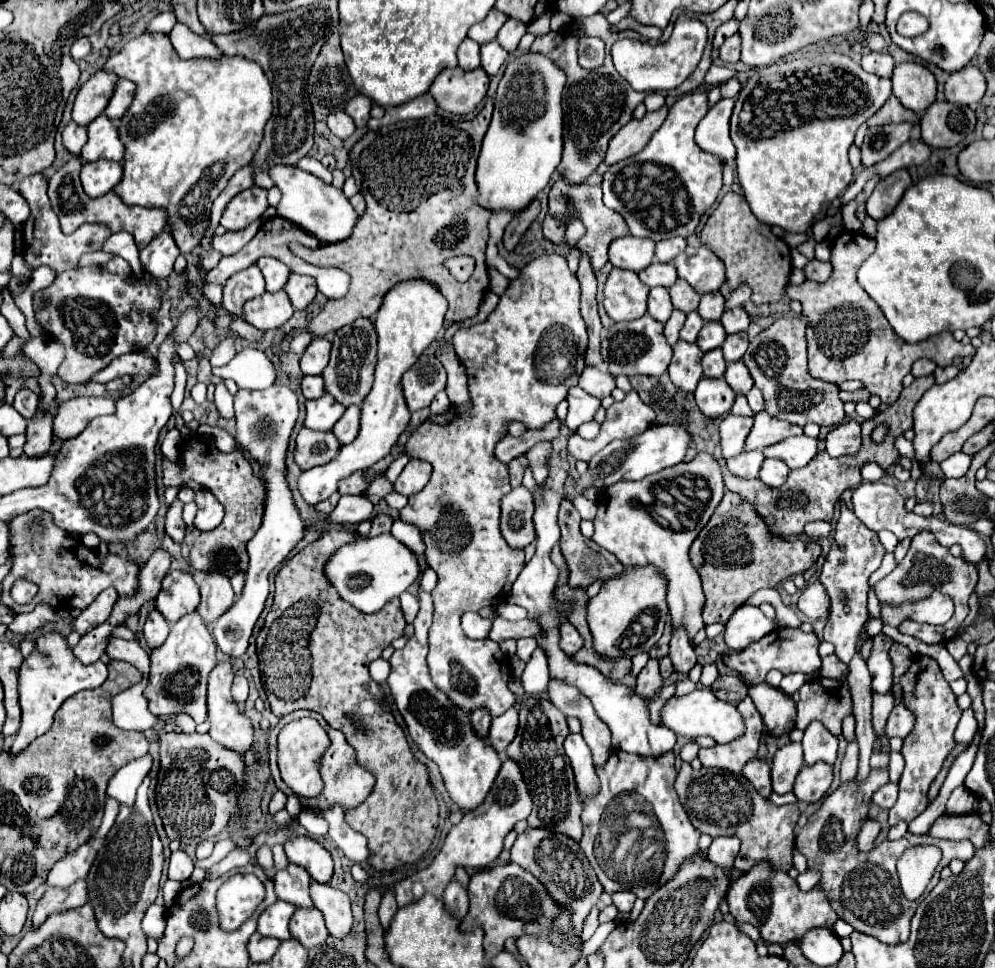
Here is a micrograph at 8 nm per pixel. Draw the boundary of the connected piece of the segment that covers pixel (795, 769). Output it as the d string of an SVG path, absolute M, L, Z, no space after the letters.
M787 743L777 749L771 765L773 791L777 795L785 795L793 789L793 781L803 767L803 747L801 743Z

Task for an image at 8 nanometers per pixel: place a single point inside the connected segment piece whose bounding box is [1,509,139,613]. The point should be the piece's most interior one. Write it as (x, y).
(69, 575)

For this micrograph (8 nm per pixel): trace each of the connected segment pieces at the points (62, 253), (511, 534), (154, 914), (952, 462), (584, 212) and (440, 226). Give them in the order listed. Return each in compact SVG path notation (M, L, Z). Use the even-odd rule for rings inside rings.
M41 173L25 177L19 185L19 193L27 199L27 203L31 207L31 217L27 219L25 229L23 229L23 259L31 271L35 271L37 267L43 267L43 265L51 267L57 275L63 271L75 269L75 267L79 267L81 255L99 251L111 235L111 229L107 225L99 225L99 223L85 223L71 235L61 233L57 213L53 211L49 197L47 197L47 181L43 179Z
M519 485L501 501L501 533L515 549L525 549L535 539L533 527L533 497Z
M151 905L145 913L145 919L143 919L143 931L149 935L149 937L155 937L159 939L161 933L165 929L165 907L161 905Z
M962 451L940 463L945 478L961 478L968 471L972 456L965 455Z
M559 179L553 183L553 187L549 191L549 211L543 221L543 237L553 245L567 245L565 231L567 231L569 223L561 223L561 221L565 215L569 215L569 219L579 217L581 223L585 225L585 235L577 241L577 249L591 257L591 265L595 271L599 271L609 261L609 257L607 257L609 243L617 237L629 235L629 227L627 227L625 219L617 211L605 207L605 203L601 201L601 195L603 193L601 193L599 185L589 185L587 181L583 181L579 185L567 185L563 179Z
M487 101L481 113L471 121L431 115L419 121L395 123L377 131L367 131L355 147L349 149L349 165L367 203L351 237L317 249L291 243L291 251L307 263L337 267L351 275L349 295L325 303L321 313L309 323L307 329L313 335L325 335L359 317L375 315L393 285L409 279L425 279L439 285L437 289L449 303L447 321L463 321L477 313L489 287L485 249L491 211L477 203L479 189L475 183L475 169L491 113L493 103ZM457 255L471 255L477 261L473 275L463 285L443 269L443 261Z

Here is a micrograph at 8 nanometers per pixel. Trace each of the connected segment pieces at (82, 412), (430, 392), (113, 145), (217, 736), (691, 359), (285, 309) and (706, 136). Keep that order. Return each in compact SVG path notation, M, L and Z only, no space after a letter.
M75 397L59 405L59 413L53 421L53 435L59 439L77 437L95 417L115 413L115 401L111 397Z
M421 355L417 363L403 375L401 385L405 385L405 401L409 411L419 411L429 407L435 393L447 383L447 373L435 355Z
M99 115L95 121L87 125L89 139L81 151L81 157L85 161L97 161L97 159L111 159L111 161L123 161L125 145L119 139L117 125L107 119L105 115Z
M215 667L211 671L209 687L207 687L207 711L209 711L209 723L211 723L209 735L215 741L221 741L221 745L243 753L247 749L253 749L253 725L245 715L237 711L237 705L231 701L231 693L229 693L231 681L233 681L233 673L229 667Z
M679 339L673 345L673 361L669 365L669 375L679 389L693 391L697 387L699 379L703 377L701 357L703 357L703 351L699 349L697 343L687 343Z
M283 289L275 293L265 291L263 295L247 301L243 307L243 319L261 331L277 329L291 315L293 315L293 305Z
M721 99L699 121L695 131L695 143L703 151L717 155L723 163L735 161L735 145L729 137L731 111L733 111L733 99Z

